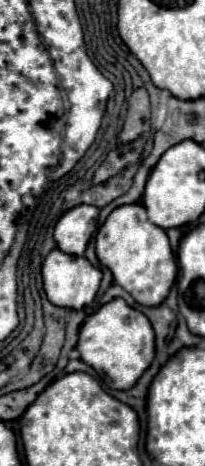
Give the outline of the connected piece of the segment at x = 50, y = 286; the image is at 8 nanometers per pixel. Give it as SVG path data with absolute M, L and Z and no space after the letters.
M54 248L42 264L42 278L44 278L46 296L54 306L80 310L94 300L94 296L100 288L102 272L96 266L92 266L86 256L72 256L72 254L66 254L66 252Z

